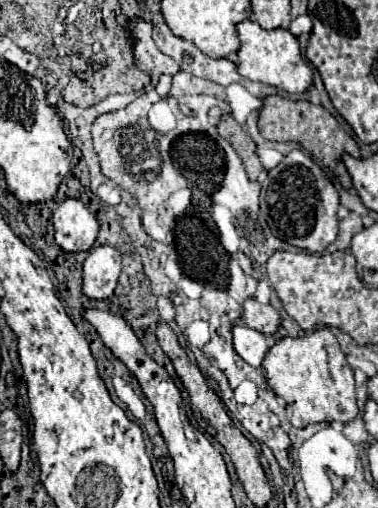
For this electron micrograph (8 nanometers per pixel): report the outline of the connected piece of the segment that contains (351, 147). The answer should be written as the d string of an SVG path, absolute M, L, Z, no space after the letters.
M268 95L262 99L262 107L258 111L258 131L264 139L268 141L294 141L300 143L308 153L314 155L314 159L324 165L326 169L330 169L334 173L334 177L348 189L352 187L350 175L342 163L340 153L350 153L354 157L360 157L358 153L358 145L354 143L354 139L340 127L340 123L322 107L322 105L314 105L308 101L292 101L280 95Z

